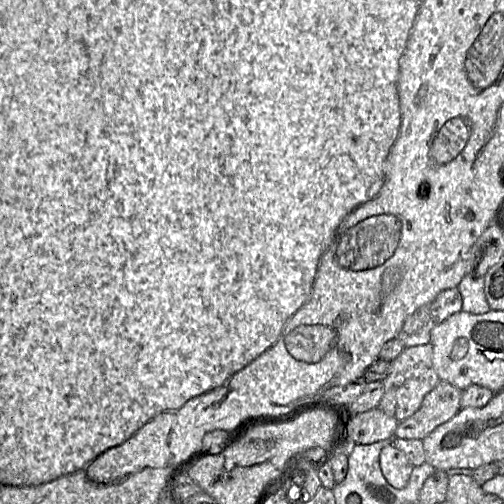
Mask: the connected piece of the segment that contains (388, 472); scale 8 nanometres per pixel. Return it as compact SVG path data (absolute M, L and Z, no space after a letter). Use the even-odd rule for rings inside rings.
M389 445L380 452L380 468L387 482L396 489L407 486L414 465L406 457L405 453Z

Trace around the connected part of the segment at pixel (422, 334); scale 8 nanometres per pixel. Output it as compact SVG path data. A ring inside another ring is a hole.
M458 288L443 290L433 301L418 308L406 319L397 339L402 342L405 348L428 344L430 343L431 330L459 311L462 311L462 297Z

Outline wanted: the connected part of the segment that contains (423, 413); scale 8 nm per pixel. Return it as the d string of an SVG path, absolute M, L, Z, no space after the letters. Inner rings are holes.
M440 380L424 397L420 408L413 415L399 422L395 437L423 440L434 429L457 414L461 409L463 391Z

